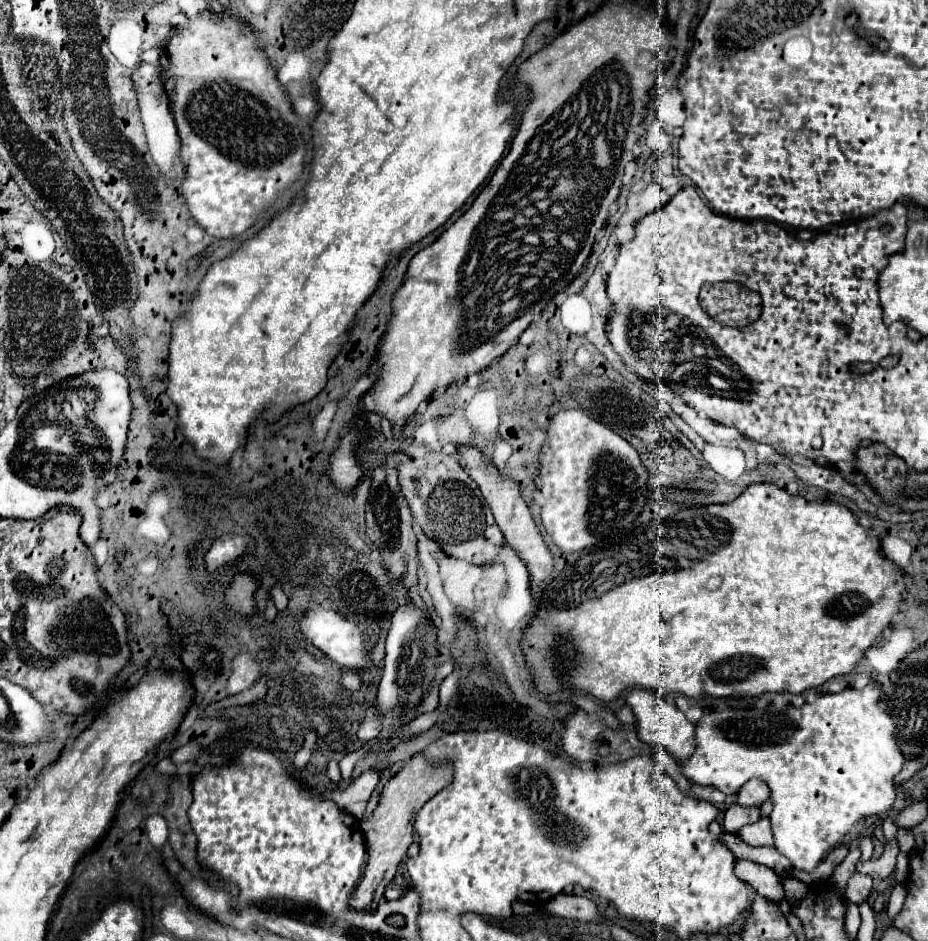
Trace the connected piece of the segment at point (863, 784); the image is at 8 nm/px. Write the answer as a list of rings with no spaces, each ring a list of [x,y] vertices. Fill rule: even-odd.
[[[874,684],[864,686],[862,690],[856,688],[846,688],[838,694],[822,694],[816,702],[812,704],[804,704],[800,708],[788,704],[784,708],[776,708],[776,706],[766,706],[766,708],[748,708],[748,710],[712,710],[712,712],[704,712],[702,718],[696,722],[696,750],[692,756],[688,756],[688,760],[678,760],[678,766],[682,770],[682,774],[692,782],[692,784],[700,784],[700,786],[714,786],[724,794],[738,794],[740,786],[744,782],[748,782],[750,778],[760,778],[768,784],[770,788],[770,800],[772,800],[772,834],[774,834],[774,846],[780,854],[784,854],[796,868],[804,870],[804,872],[812,872],[824,858],[826,854],[850,832],[850,828],[862,818],[862,816],[872,816],[872,814],[884,814],[892,808],[894,800],[896,800],[896,788],[894,788],[894,776],[900,772],[900,768],[904,766],[904,758],[900,748],[896,746],[894,740],[894,722],[892,718],[878,706],[880,700],[880,690]]]

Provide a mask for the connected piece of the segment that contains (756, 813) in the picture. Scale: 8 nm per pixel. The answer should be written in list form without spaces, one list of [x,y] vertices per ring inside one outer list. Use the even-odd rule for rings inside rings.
[[[730,806],[724,814],[724,830],[726,832],[738,832],[742,826],[752,824],[760,820],[760,810],[758,808],[742,808],[742,806]]]

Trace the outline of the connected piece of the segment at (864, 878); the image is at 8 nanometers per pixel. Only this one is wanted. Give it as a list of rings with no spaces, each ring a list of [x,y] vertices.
[[[854,874],[850,880],[848,880],[848,890],[846,890],[846,898],[860,904],[862,900],[868,898],[870,894],[870,888],[872,888],[872,876],[870,874]]]

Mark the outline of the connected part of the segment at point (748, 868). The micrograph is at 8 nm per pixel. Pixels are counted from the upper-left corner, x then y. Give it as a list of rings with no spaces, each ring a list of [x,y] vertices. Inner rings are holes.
[[[736,860],[734,874],[748,882],[756,892],[772,902],[782,902],[784,900],[784,888],[780,878],[772,872],[772,869],[756,864],[750,860]]]

